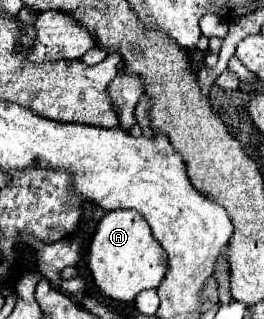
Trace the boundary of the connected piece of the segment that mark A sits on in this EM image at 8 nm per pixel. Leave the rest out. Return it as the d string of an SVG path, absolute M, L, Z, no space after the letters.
M108 211L96 227L86 253L86 267L96 287L116 299L130 303L144 289L156 289L166 275L168 259L156 239L152 239L150 225L136 215L136 211Z

